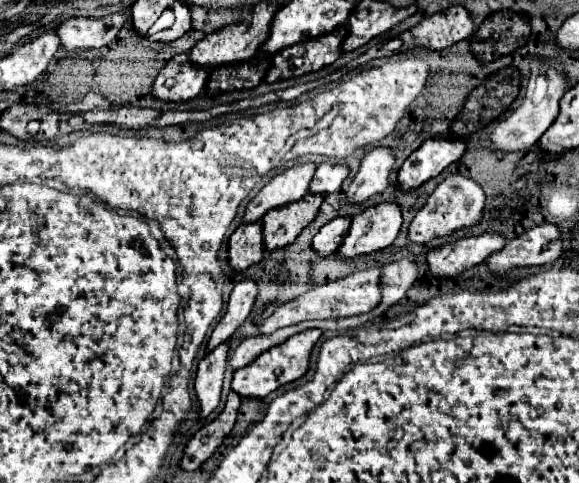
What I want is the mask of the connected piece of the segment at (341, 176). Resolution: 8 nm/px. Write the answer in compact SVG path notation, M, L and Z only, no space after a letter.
M322 163L316 167L316 173L310 181L310 193L320 193L320 195L336 193L336 191L340 191L346 177L348 177L346 165Z

